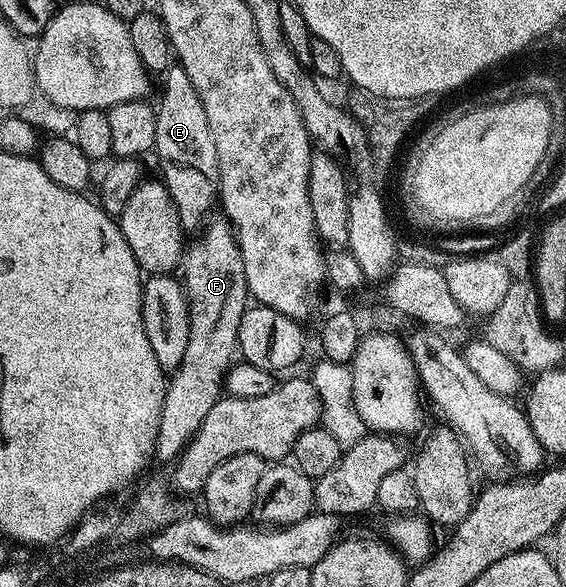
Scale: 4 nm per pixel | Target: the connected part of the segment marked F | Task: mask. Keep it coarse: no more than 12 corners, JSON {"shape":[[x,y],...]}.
{"shape":[[225,219],[180,268],[188,347],[153,451],[177,461],[238,352],[244,262]]}

